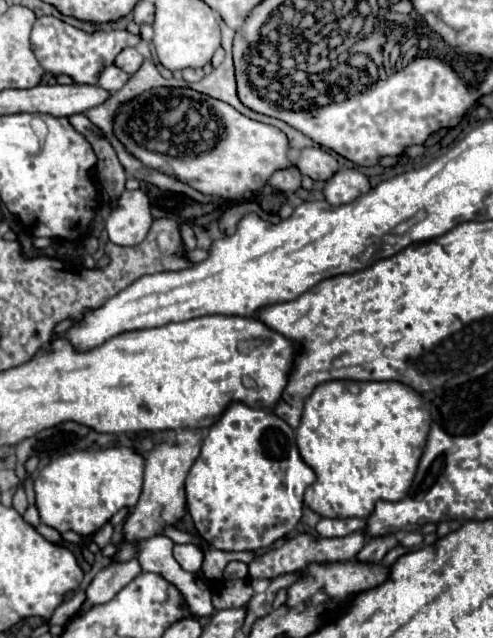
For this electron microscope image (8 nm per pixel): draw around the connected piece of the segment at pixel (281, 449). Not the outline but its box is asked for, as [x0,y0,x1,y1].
[186,404,316,552]

